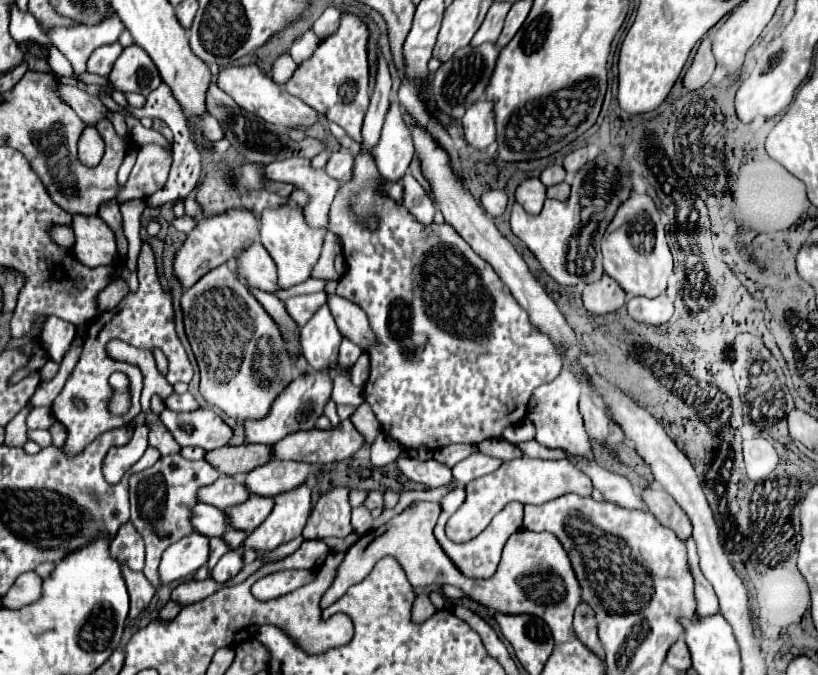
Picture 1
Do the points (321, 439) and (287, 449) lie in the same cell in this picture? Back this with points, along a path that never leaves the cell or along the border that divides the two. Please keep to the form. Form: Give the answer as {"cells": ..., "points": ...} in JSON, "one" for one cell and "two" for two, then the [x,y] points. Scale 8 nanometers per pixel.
{"cells":"one","points":[[305,449]]}

